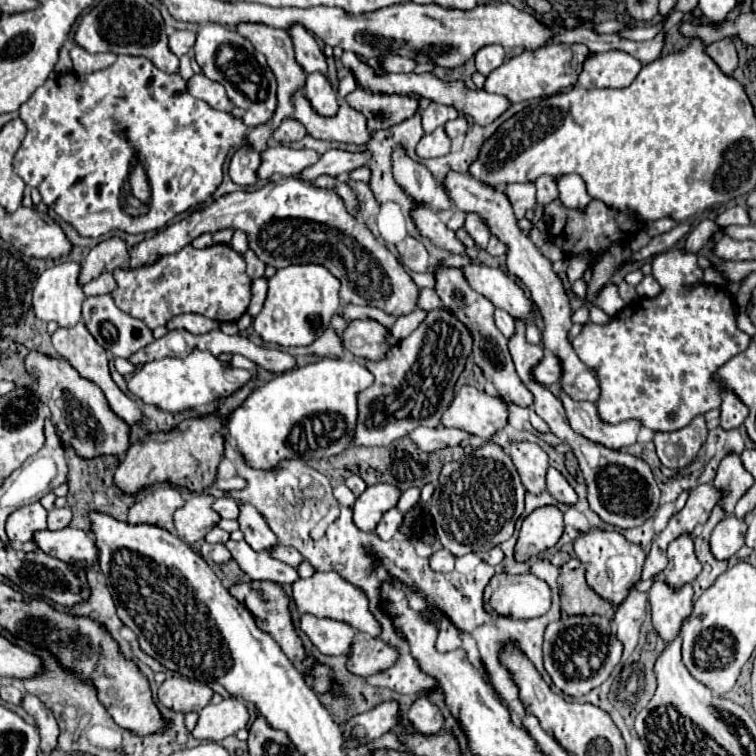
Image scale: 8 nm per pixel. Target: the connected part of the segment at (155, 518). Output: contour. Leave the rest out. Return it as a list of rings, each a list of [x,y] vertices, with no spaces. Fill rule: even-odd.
[[[159,486],[149,490],[141,500],[133,502],[127,512],[127,522],[131,524],[157,524],[175,532],[173,512],[185,504],[181,492],[173,486]]]

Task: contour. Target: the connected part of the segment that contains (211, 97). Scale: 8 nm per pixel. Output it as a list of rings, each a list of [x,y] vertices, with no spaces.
[[[195,74],[191,80],[189,80],[189,92],[195,96],[195,98],[201,98],[201,100],[207,100],[213,108],[219,108],[223,112],[231,112],[233,110],[233,102],[229,100],[225,88],[207,78],[205,74]]]

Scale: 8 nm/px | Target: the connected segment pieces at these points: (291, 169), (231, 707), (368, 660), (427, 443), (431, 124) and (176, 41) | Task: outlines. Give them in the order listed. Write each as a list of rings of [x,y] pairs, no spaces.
[[[269,146],[261,154],[261,166],[257,176],[261,180],[269,180],[275,176],[299,176],[307,166],[313,166],[319,160],[315,150],[295,150],[289,146]]]
[[[225,698],[221,704],[207,704],[201,710],[201,718],[193,730],[197,740],[219,742],[227,736],[237,734],[237,730],[247,728],[249,712],[239,698]]]
[[[361,636],[351,644],[347,658],[347,670],[355,676],[371,676],[379,670],[389,668],[397,660],[397,650],[383,644],[379,638]]]
[[[415,428],[415,432],[409,434],[411,440],[423,448],[425,452],[445,448],[445,446],[457,446],[461,440],[471,438],[469,432],[459,430],[459,428]]]
[[[431,102],[429,108],[423,110],[421,116],[423,116],[423,130],[425,130],[425,134],[431,134],[437,126],[443,126],[447,120],[455,120],[459,116],[459,112],[453,106]]]
[[[175,30],[169,36],[169,48],[175,56],[183,56],[189,54],[191,48],[195,44],[195,32],[193,30]]]

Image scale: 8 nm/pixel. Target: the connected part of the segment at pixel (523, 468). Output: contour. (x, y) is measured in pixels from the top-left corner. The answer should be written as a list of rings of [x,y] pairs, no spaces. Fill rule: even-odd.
[[[515,442],[511,444],[509,456],[521,476],[527,492],[539,496],[545,492],[545,474],[547,474],[547,454],[533,442]]]

